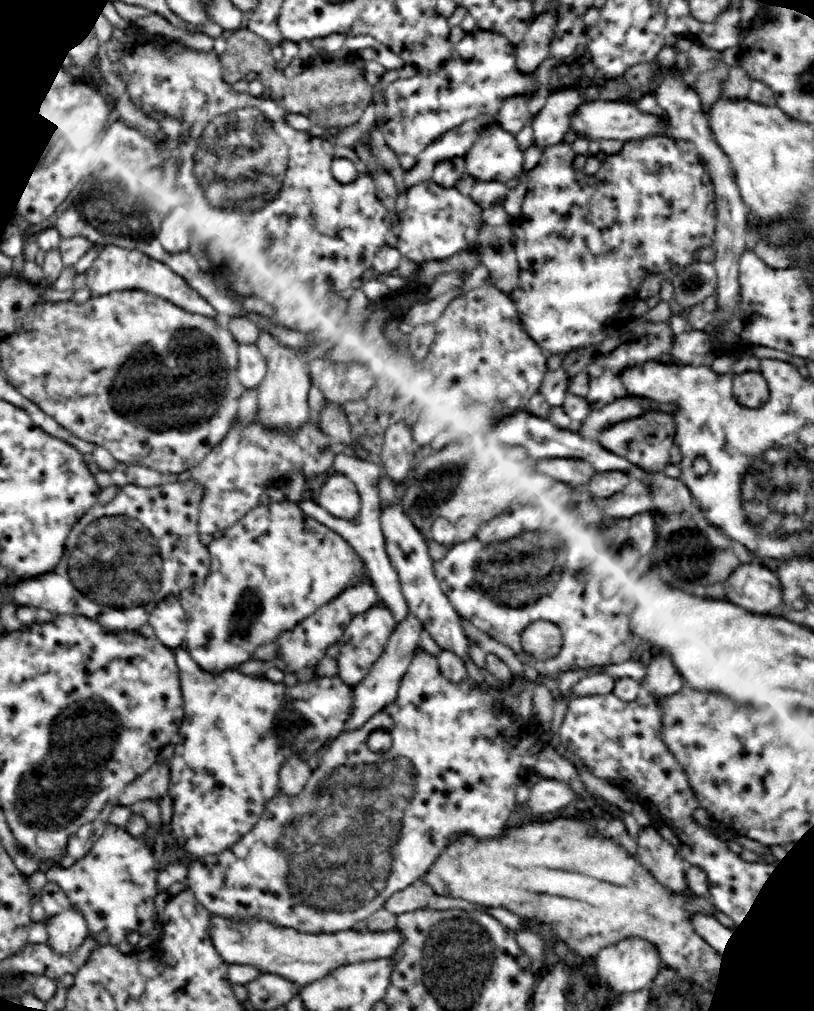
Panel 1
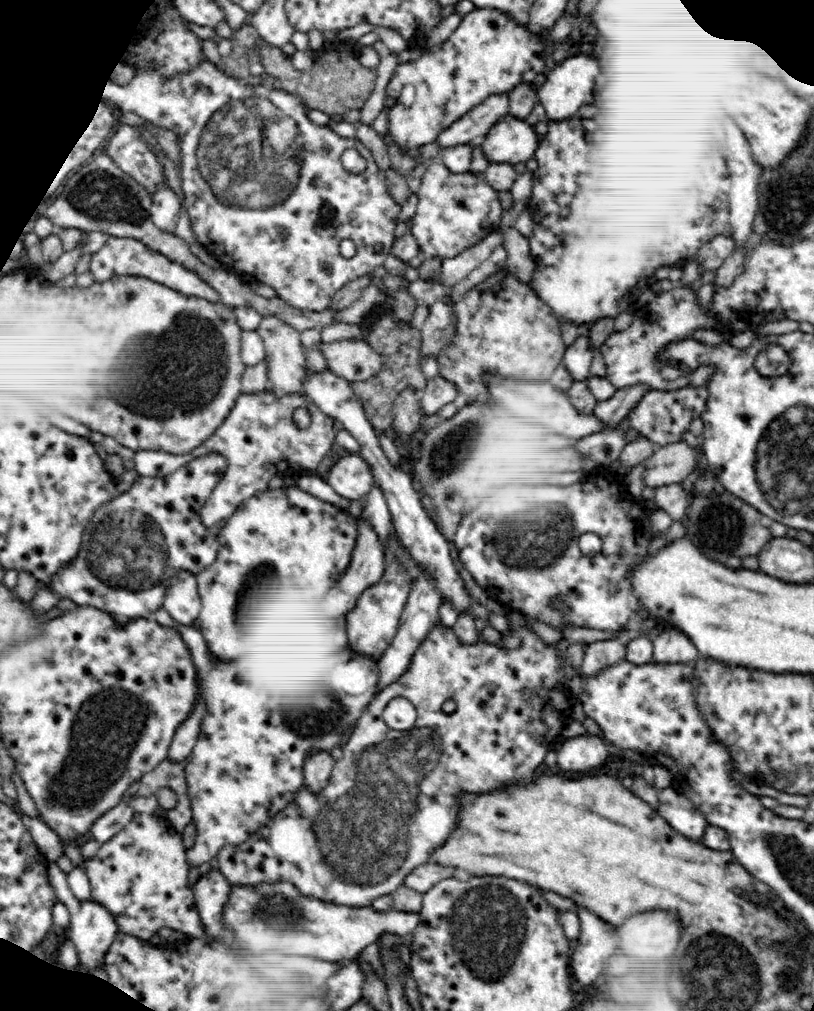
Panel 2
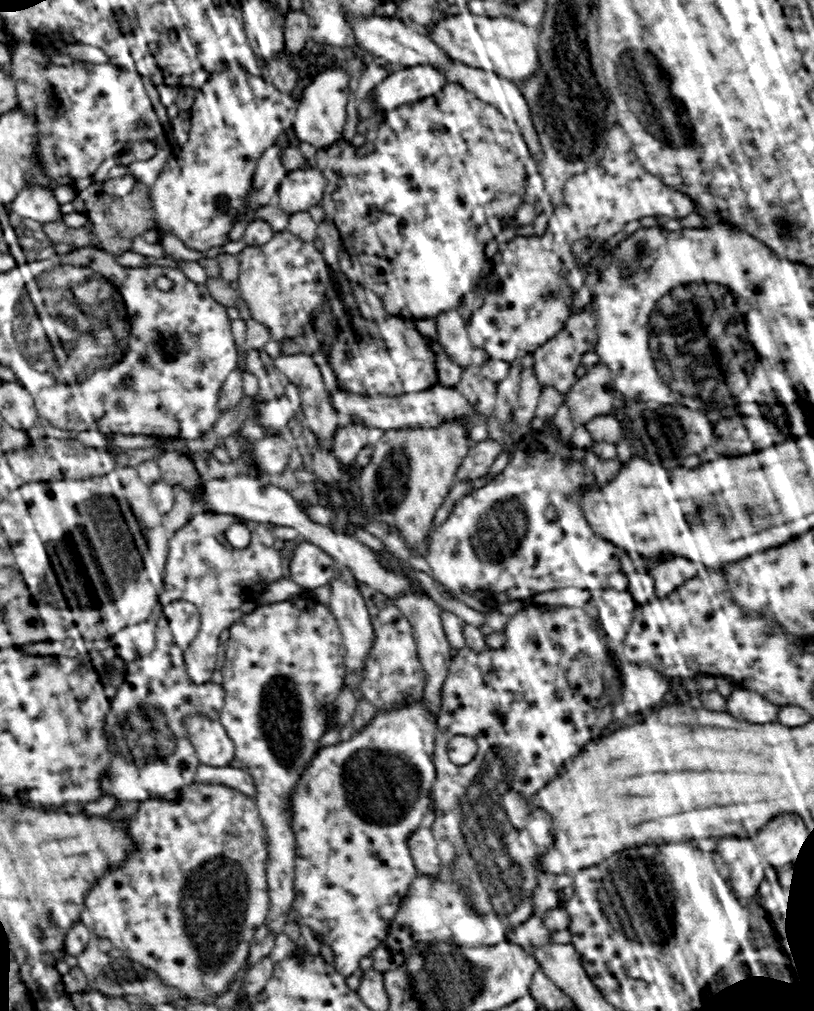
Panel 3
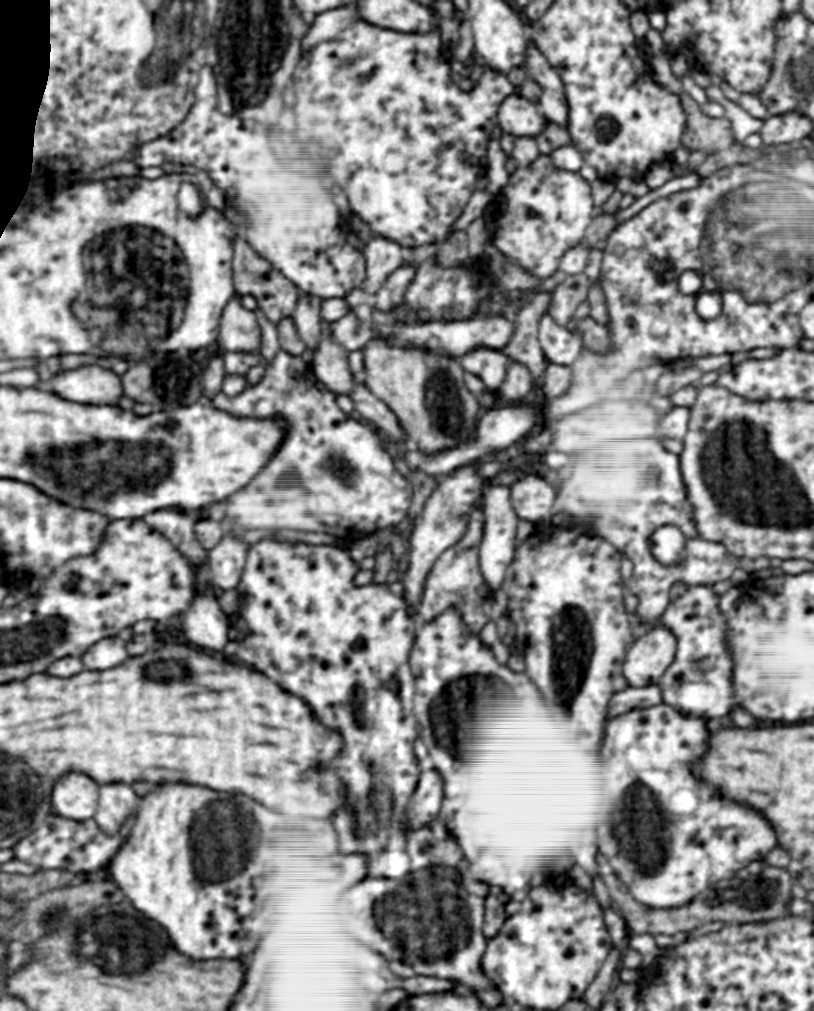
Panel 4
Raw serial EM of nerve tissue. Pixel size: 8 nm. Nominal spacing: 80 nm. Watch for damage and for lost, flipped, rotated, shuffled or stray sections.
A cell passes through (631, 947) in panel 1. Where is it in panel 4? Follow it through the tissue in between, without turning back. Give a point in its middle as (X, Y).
(74, 796)

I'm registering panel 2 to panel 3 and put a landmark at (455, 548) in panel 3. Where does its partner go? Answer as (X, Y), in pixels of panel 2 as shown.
(488, 528)

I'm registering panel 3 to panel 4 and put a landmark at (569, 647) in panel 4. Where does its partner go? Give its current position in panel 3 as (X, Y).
(281, 717)

